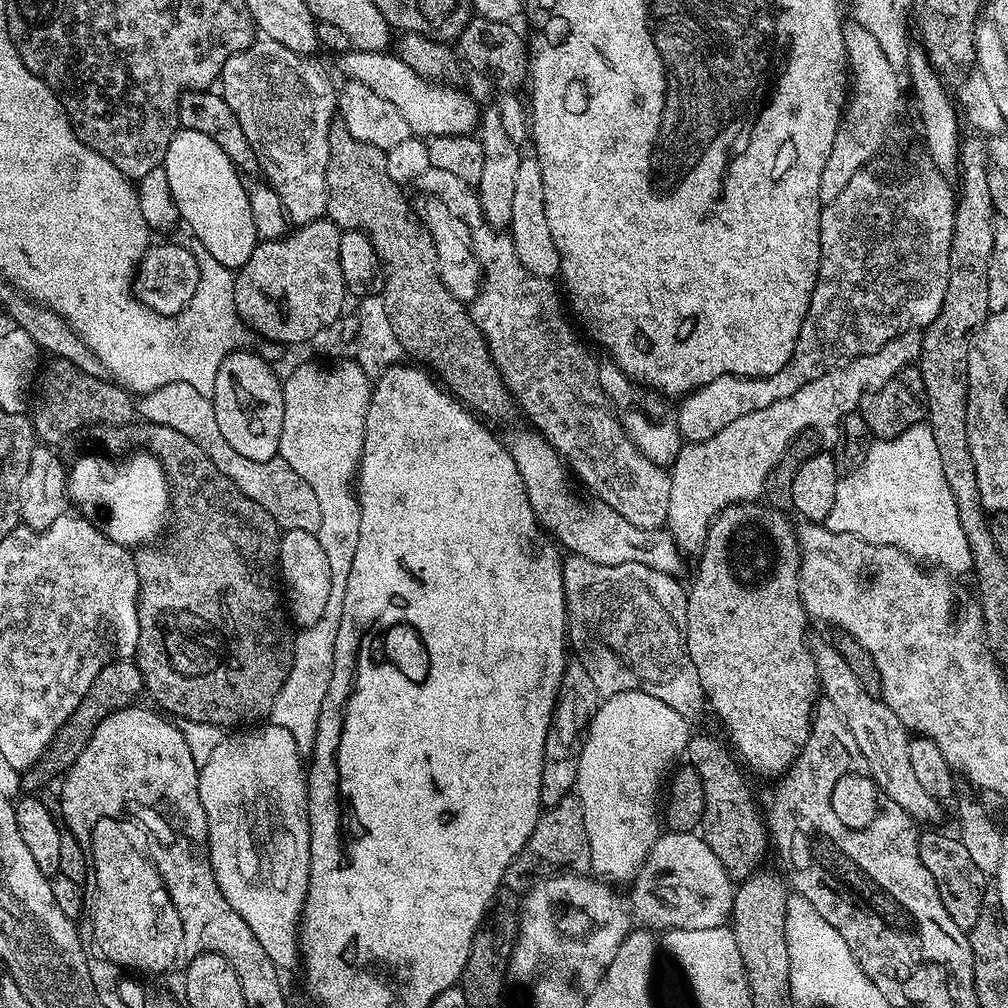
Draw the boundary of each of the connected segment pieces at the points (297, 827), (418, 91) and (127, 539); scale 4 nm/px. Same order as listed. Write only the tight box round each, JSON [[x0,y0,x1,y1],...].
[[198,722,310,970],[339,50,481,137],[66,450,170,550]]

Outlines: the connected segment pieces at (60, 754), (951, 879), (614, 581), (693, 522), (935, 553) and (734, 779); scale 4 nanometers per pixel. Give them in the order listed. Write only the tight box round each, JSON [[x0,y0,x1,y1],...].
[[23,658,144,790],[918,831,986,930],[562,555,706,722],[666,332,921,553],[822,422,972,573],[686,735,770,882]]

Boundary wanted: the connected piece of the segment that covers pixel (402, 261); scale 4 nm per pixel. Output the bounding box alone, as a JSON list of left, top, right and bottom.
[326,122,518,424]

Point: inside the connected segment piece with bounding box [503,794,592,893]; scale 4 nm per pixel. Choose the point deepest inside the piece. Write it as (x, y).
(559, 838)

